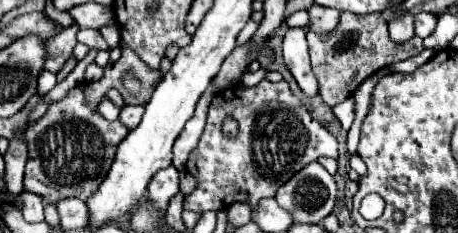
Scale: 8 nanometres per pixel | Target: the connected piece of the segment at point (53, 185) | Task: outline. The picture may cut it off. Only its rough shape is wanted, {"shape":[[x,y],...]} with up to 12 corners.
{"shape":[[123,45],[27,129],[25,189],[87,201],[129,129],[97,103],[143,61]]}

